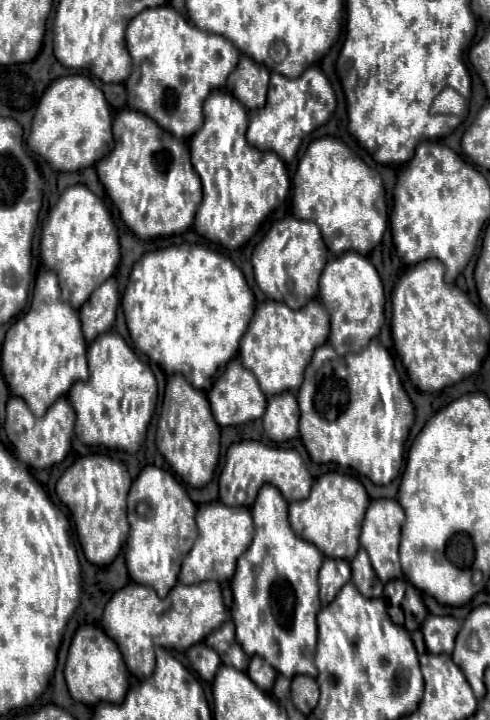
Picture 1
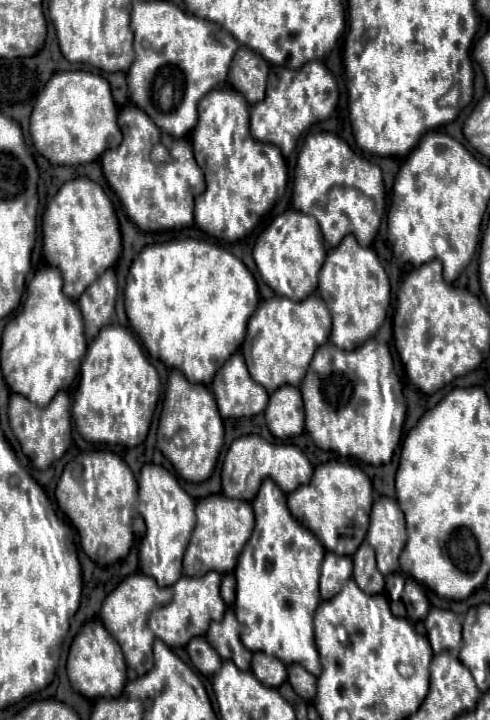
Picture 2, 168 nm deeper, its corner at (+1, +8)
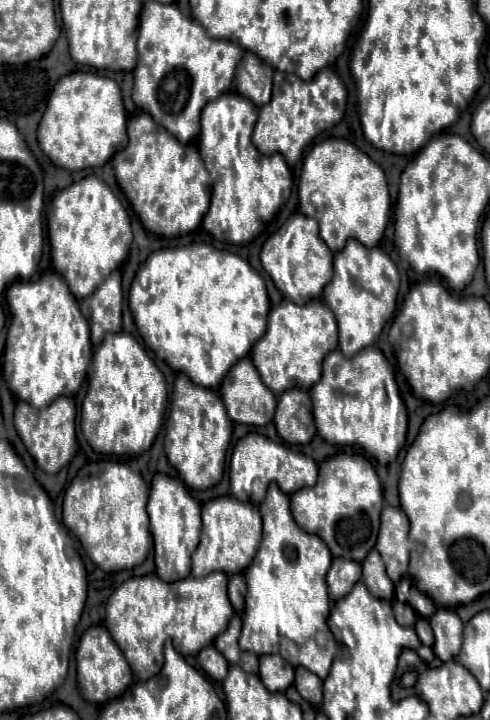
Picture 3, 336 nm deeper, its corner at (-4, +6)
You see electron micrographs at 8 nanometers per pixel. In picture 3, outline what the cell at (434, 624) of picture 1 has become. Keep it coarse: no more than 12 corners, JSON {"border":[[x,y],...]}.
{"border":[[452,609],[430,617],[434,647],[421,645],[422,661],[454,659],[462,647],[462,621]]}

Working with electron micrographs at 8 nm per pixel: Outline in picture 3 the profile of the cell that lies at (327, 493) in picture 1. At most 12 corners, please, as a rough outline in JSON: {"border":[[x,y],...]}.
{"border":[[362,455],[320,463],[296,523],[334,557],[376,543],[382,485]]}

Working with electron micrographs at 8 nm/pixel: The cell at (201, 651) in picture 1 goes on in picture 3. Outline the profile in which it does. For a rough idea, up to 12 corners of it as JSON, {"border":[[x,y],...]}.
{"border":[[216,647],[198,653],[200,667],[216,681],[228,673],[228,661]]}

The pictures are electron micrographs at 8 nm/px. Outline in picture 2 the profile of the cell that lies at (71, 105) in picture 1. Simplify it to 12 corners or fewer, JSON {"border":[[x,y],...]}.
{"border":[[55,73],[29,133],[51,165],[83,165],[121,141],[107,79]]}

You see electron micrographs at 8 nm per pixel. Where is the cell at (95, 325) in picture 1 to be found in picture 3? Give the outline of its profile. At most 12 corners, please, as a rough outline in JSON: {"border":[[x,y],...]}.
{"border":[[120,271],[80,301],[98,347],[122,327]]}

